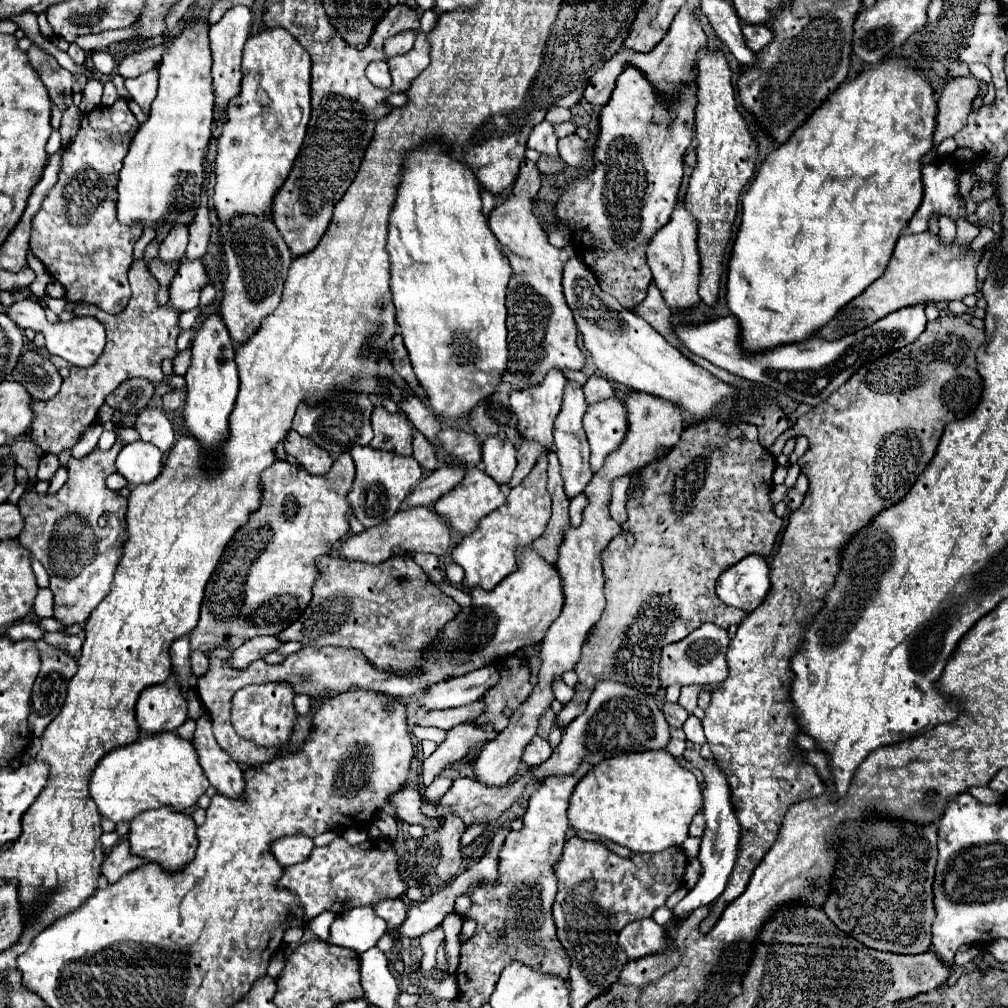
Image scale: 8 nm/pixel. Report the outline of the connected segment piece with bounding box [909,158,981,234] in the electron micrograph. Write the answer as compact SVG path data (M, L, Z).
M941 158L939 162L931 162L923 166L923 184L925 184L925 196L919 206L919 210L909 220L909 230L913 234L925 232L929 228L929 220L933 216L947 216L951 220L965 218L975 226L981 226L975 214L967 214L959 200L959 188L957 188L957 174L959 170L949 158Z

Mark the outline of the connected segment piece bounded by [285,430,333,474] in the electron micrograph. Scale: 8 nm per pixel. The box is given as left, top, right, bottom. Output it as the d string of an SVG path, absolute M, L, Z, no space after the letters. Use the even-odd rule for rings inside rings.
M289 430L285 436L285 450L297 458L297 464L311 474L327 474L333 460L331 456L319 448L313 440L299 436L295 430Z

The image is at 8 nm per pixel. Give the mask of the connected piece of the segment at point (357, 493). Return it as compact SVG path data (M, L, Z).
M353 444L349 454L355 460L357 476L355 476L355 482L347 500L355 512L355 518L365 528L373 528L399 512L401 502L411 494L415 484L421 480L423 468L413 456L397 456L395 452L383 452L371 446Z

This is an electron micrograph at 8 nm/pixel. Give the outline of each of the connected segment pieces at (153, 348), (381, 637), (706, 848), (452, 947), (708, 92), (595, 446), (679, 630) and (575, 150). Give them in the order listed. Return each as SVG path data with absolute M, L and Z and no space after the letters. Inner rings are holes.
M143 258L131 264L129 284L131 284L133 296L121 314L107 314L101 308L95 308L93 304L81 304L73 310L73 316L93 316L103 324L107 332L107 346L99 356L97 364L93 364L91 368L71 366L69 378L63 380L61 390L51 400L31 404L31 410L35 412L35 418L31 424L31 440L39 444L45 452L59 454L63 448L75 446L83 430L95 422L97 410L105 402L107 394L111 394L123 380L133 376L147 378L153 384L161 382L163 358L173 360L179 354L177 336L179 336L181 312L175 310L169 302L161 306L155 300L159 282L151 276Z
M323 556L319 558L319 572L321 576L315 584L315 598L307 606L307 612L303 612L303 616L291 624L291 628L283 630L279 638L283 642L297 640L305 646L341 646L361 650L369 664L379 672L393 672L397 676L421 672L421 652L425 652L437 638L437 632L461 612L459 604L449 596L443 598L441 588L429 582L425 572L411 558L389 558L387 562L371 566L365 562Z
M685 750L683 752L683 758L689 760L693 766L697 766L703 776L705 776L705 802L703 802L703 812L705 812L705 822L707 822L707 828L705 828L705 834L701 838L701 850L699 850L699 860L701 860L701 876L695 884L695 888L671 910L673 916L677 920L683 920L687 918L693 910L701 908L701 906L707 906L711 904L717 896L721 896L721 892L725 890L727 886L727 878L735 866L735 860L737 860L737 854L739 854L739 822L737 822L737 816L731 808L731 802L729 802L729 788L727 788L727 778L723 778L721 770L717 764L713 764L713 760L707 760L705 766L703 766L703 760L699 754L691 754L691 750Z
M455 912L447 915L441 923L445 934L445 954L447 954L445 972L449 972L449 974L453 974L457 970L457 964L459 964L459 948L461 948L459 934L462 925L463 921Z
M703 50L699 54L697 74L697 106L695 106L695 132L697 132L697 166L693 168L685 204L687 210L699 220L699 256L701 256L701 282L699 296L707 306L715 306L719 298L719 284L723 274L723 256L731 240L731 228L737 216L739 194L751 180L757 160L757 144L753 142L745 118L737 110L731 70L721 52Z
M617 396L591 404L583 416L583 430L591 446L591 470L597 472L605 458L619 448L627 432L627 414Z
M711 418L687 426L679 444L671 448L667 456L651 462L639 472L639 486L627 494L627 522L621 524L635 540L633 546L629 546L625 536L615 536L603 552L607 606L583 644L581 660L573 668L579 676L575 696L561 712L557 712L555 726L569 726L585 710L591 688L599 680L615 680L625 686L637 686L641 692L655 694L661 688L659 660L661 650L667 644L683 640L703 622L715 622L717 626L729 628L743 620L743 610L729 608L715 596L715 584L723 570L749 554L769 558L783 526L783 520L775 516L769 498L775 466L775 456L757 442L755 426L743 422L725 424L721 418Z
M569 134L559 140L559 156L563 158L565 164L581 168L585 160L591 156L591 152L585 140L581 140L577 134Z

